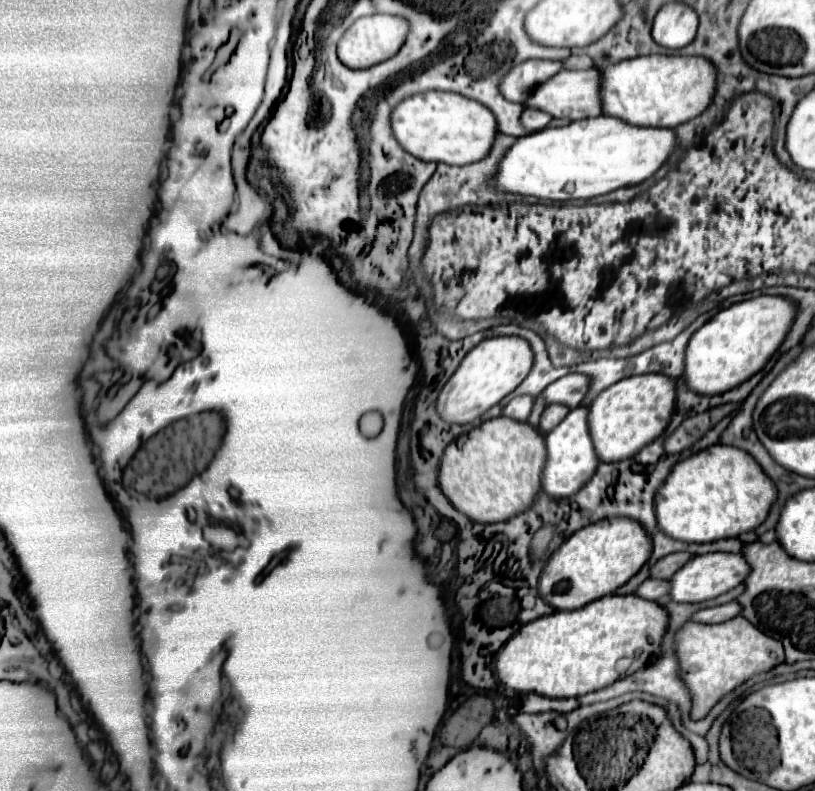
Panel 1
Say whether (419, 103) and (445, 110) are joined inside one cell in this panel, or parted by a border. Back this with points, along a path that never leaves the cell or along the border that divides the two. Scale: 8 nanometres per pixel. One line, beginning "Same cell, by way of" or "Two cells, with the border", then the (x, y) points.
Same cell, by way of (428, 113)

